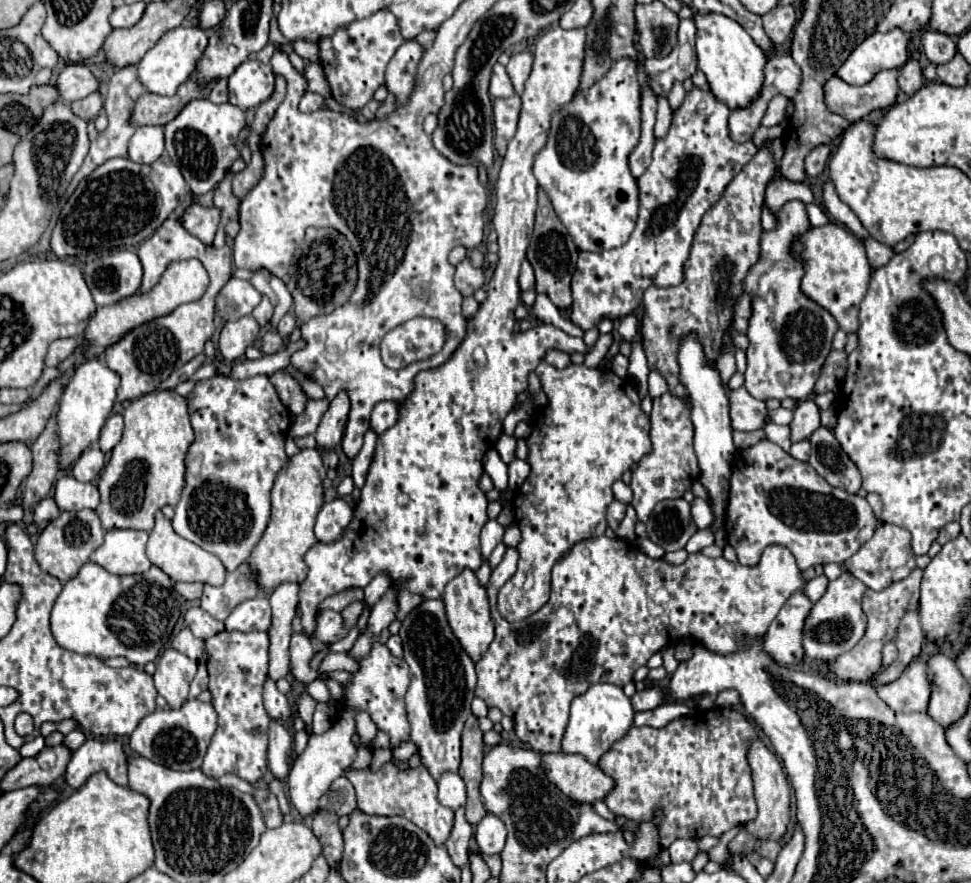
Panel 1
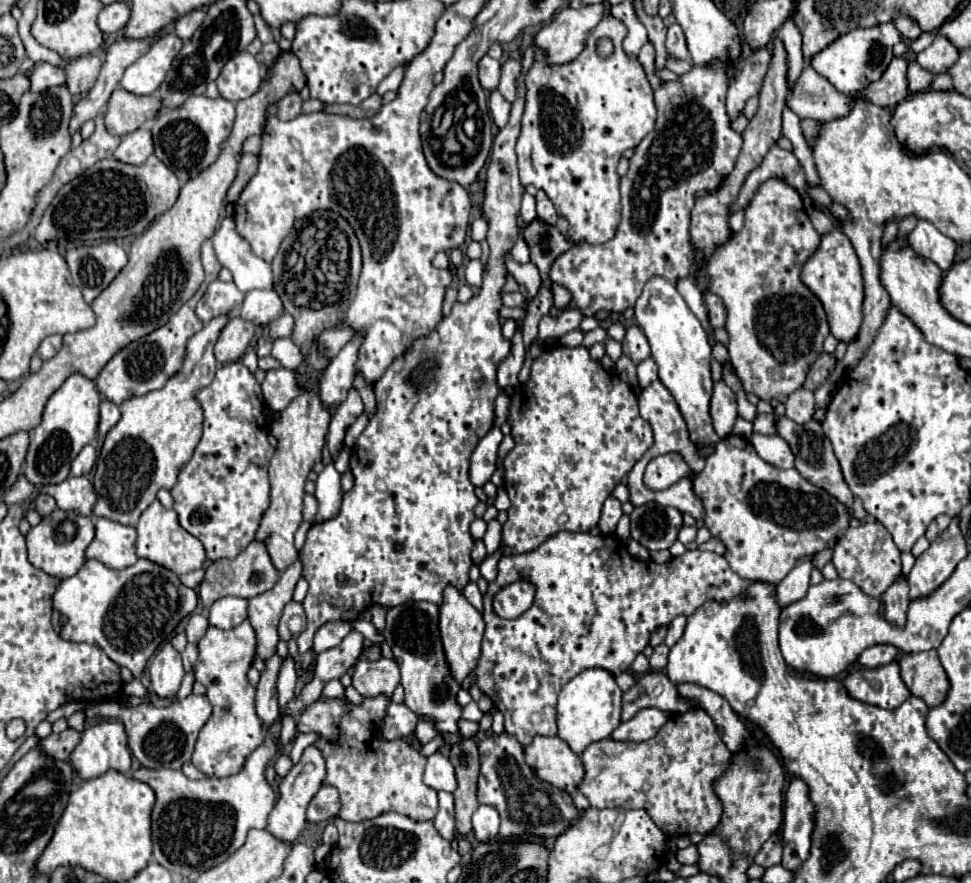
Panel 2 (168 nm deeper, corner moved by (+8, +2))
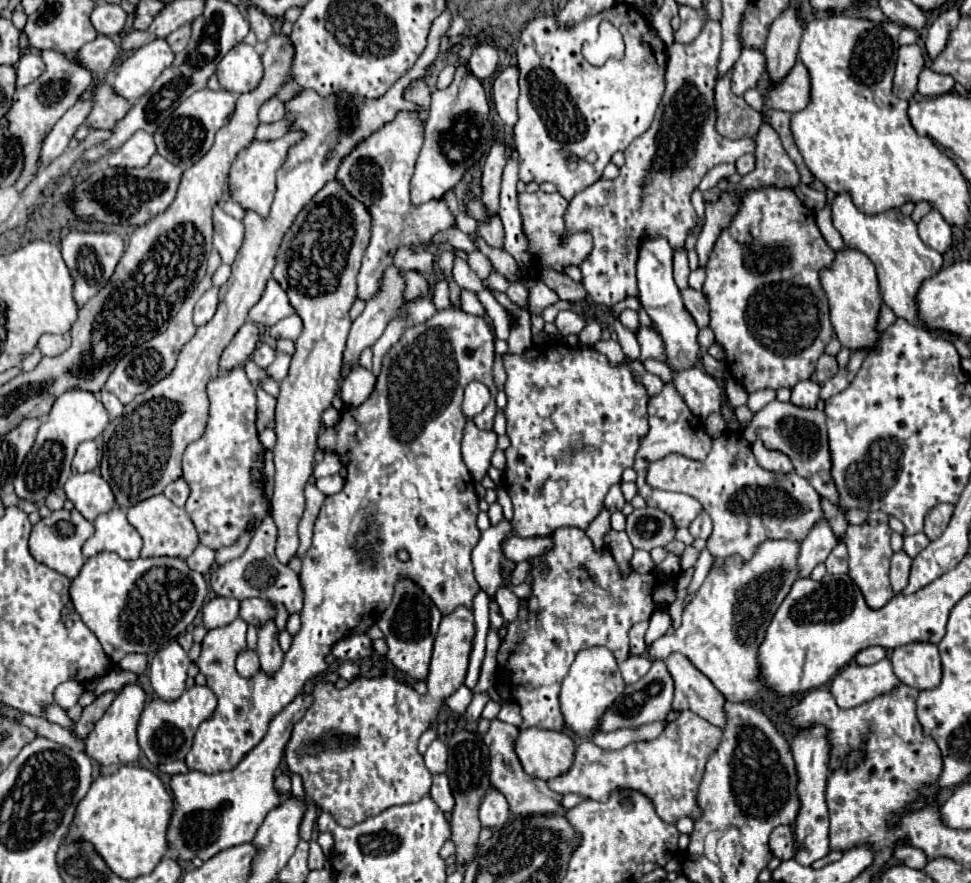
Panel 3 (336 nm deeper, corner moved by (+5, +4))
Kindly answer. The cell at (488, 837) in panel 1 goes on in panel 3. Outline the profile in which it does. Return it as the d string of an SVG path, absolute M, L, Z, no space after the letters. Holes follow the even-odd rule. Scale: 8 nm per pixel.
M492 788L482 806L480 806L480 822L482 826L488 826L488 828L502 828L510 818L510 808L508 808L508 802L504 798L502 792L498 792L496 788Z

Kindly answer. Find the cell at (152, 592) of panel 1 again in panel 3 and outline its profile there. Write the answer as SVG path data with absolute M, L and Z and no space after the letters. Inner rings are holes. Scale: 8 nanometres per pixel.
M100 552L88 558L70 586L76 612L98 636L112 662L122 660L130 652L154 654L178 638L200 612L206 592L204 576L192 572L182 558L122 560L114 552Z

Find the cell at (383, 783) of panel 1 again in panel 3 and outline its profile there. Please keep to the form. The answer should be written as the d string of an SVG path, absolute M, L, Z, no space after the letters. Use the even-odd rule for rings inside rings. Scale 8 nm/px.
M456 608L450 616L444 616L434 640L430 670L426 676L426 694L400 684L392 676L382 678L362 678L350 682L346 688L336 688L330 680L318 680L310 694L312 706L306 714L294 724L292 736L284 746L284 762L288 772L302 778L308 800L312 800L320 810L330 812L340 826L350 828L364 822L370 816L380 814L382 810L398 804L418 802L424 794L430 792L432 774L424 766L422 756L418 754L418 738L430 728L438 718L438 712L444 700L454 694L466 678L468 656L472 650L474 638L474 614L468 608Z

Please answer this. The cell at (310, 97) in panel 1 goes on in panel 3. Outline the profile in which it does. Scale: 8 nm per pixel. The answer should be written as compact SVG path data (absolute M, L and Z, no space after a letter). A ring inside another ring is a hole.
M276 98L266 100L266 102L260 106L260 110L258 110L258 118L260 118L260 122L268 122L268 124L270 124L270 122L278 122L278 120L282 120L284 114L286 114L284 102L280 102L280 100L276 100Z

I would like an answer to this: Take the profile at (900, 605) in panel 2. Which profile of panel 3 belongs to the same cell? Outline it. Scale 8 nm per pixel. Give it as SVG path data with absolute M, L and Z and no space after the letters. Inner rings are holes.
M904 550L894 552L890 558L890 582L892 582L892 588L896 594L900 594L904 590L904 586L908 584L910 564L912 564L912 558Z

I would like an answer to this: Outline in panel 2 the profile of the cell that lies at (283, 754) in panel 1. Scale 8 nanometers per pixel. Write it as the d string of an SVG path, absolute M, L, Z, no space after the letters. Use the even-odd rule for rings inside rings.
M275 654L271 660L265 662L267 670L261 674L259 686L257 686L257 716L267 730L271 724L279 720L279 706L277 706L277 688L275 680L281 670L281 658Z

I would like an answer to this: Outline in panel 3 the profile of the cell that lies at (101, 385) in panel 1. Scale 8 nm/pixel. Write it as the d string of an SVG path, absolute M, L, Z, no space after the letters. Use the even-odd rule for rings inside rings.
M70 390L62 394L54 402L48 420L42 422L32 450L28 452L26 460L16 472L16 478L14 478L16 496L20 500L28 500L34 504L44 502L44 498L54 488L62 488L64 482L70 478L72 474L70 464L72 464L76 446L84 440L98 438L106 426L108 426L108 412L94 394L82 392L82 390Z

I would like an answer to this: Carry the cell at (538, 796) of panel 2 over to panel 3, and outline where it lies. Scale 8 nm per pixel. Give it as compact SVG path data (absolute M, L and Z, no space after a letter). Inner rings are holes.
M498 718L490 722L488 732L484 734L484 744L490 750L490 782L494 784L494 788L498 788L506 796L512 814L518 814L518 816L554 814L560 810L562 796L558 792L550 792L544 780L526 776L526 772L522 772L522 766L518 764L518 756L514 756L514 736L518 736L518 732L520 730L516 726L506 724Z

